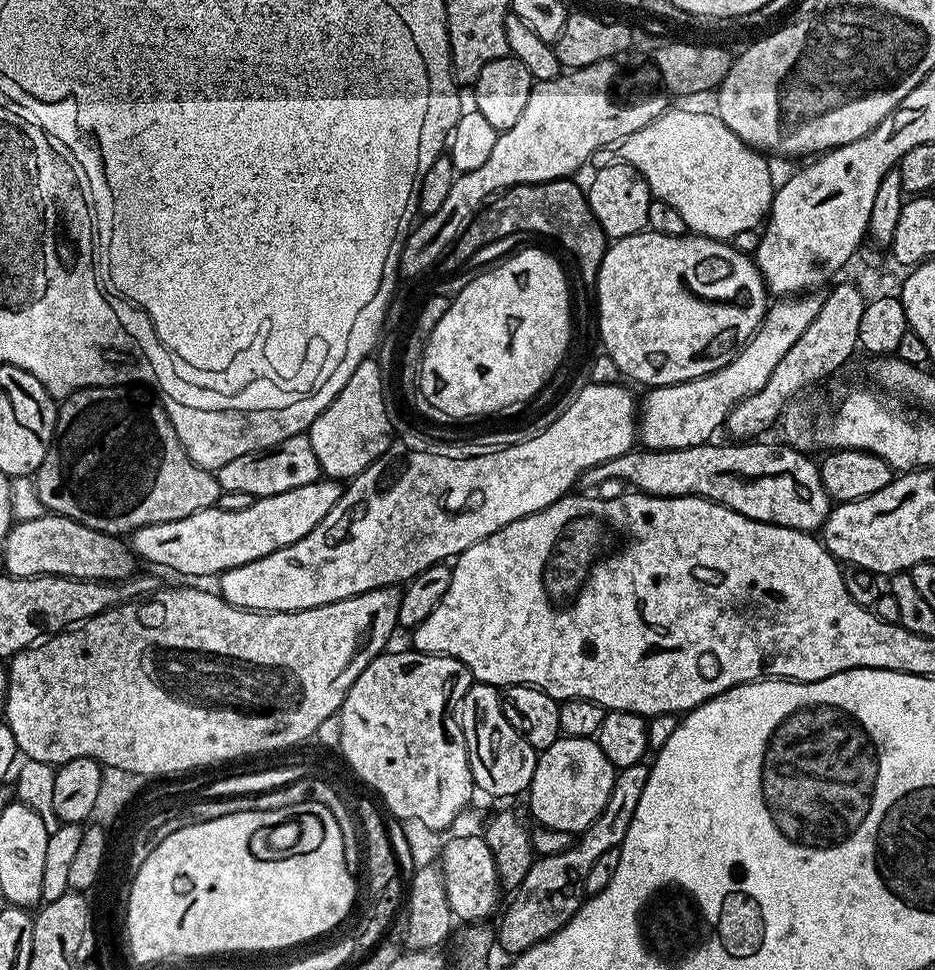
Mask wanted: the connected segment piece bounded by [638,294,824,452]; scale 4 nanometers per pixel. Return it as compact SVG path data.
M797 294L769 303L768 311L758 330L744 343L729 364L714 374L694 378L690 382L667 384L661 388L648 388L638 404L638 440L645 449L682 450L690 446L709 443L716 431L725 427L733 406L758 394L766 386L774 366L782 362L790 346L802 338L806 326L814 322L818 310L822 310L824 296Z

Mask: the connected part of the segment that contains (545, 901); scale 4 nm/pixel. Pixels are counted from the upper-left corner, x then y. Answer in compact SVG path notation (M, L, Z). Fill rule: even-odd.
M641 762L634 766L626 766L619 769L616 774L616 784L612 787L612 793L608 799L608 805L603 814L589 826L589 828L579 833L578 839L572 847L564 852L554 853L552 856L540 856L530 866L530 872L526 878L511 893L512 901L503 909L504 917L500 920L500 932L498 928L498 944L505 948L511 954L524 952L530 946L534 946L539 940L544 940L548 936L554 935L570 918L580 909L580 905L586 899L586 889L584 883L598 858L602 854L619 849L620 843L626 838L626 830L630 830L630 818L634 818L634 810L638 810L638 798L642 798L642 790L646 787L646 778L648 777L649 765Z

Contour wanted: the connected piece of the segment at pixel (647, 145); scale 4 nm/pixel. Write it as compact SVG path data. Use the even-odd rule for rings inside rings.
M669 107L650 126L642 126L642 130L634 130L619 144L611 148L599 148L591 158L593 169L605 168L619 163L634 166L646 178L648 188L653 197L662 202L670 202L678 214L682 214L682 222L686 222L688 232L697 236L709 236L715 240L731 242L734 234L741 230L759 229L765 223L766 217L772 211L774 183L772 172L763 155L756 149L748 147L722 122L715 111L691 112L688 108Z

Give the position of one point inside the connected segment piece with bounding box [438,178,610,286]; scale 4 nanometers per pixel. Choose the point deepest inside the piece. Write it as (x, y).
(559, 209)

